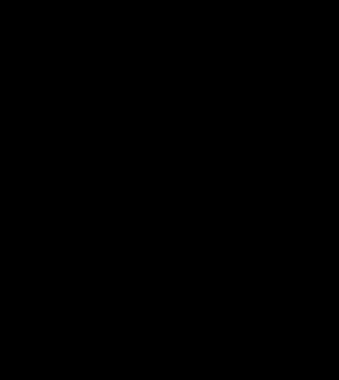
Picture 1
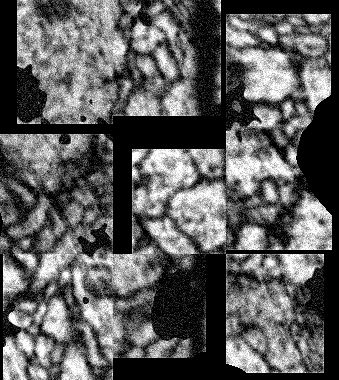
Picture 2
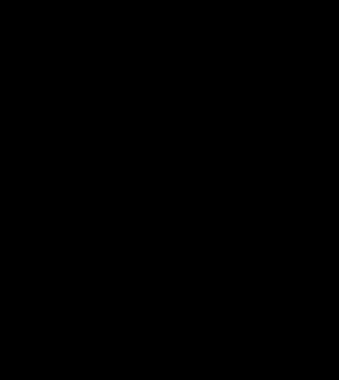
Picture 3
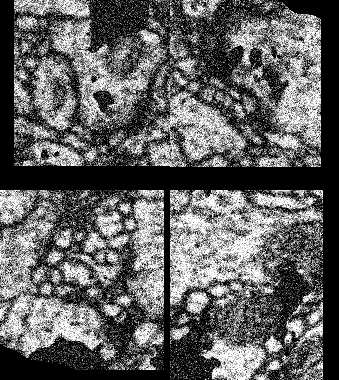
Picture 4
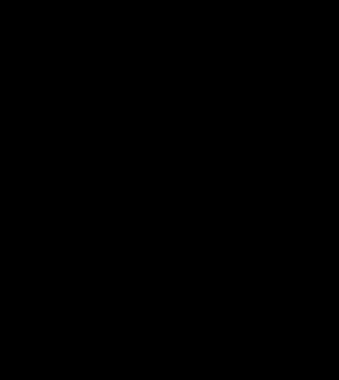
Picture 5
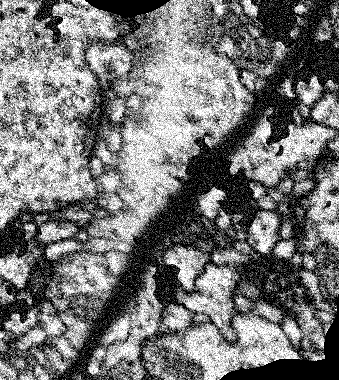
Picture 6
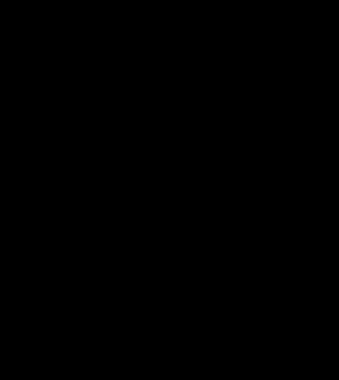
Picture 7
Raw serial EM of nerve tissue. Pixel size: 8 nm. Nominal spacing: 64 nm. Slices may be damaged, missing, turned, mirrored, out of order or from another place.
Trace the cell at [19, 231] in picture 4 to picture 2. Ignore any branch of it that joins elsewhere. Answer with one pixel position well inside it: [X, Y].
[263, 305]

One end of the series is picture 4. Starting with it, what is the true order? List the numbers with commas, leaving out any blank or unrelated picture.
4, 2, 6

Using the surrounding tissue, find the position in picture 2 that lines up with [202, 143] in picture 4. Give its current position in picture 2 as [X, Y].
[179, 171]

